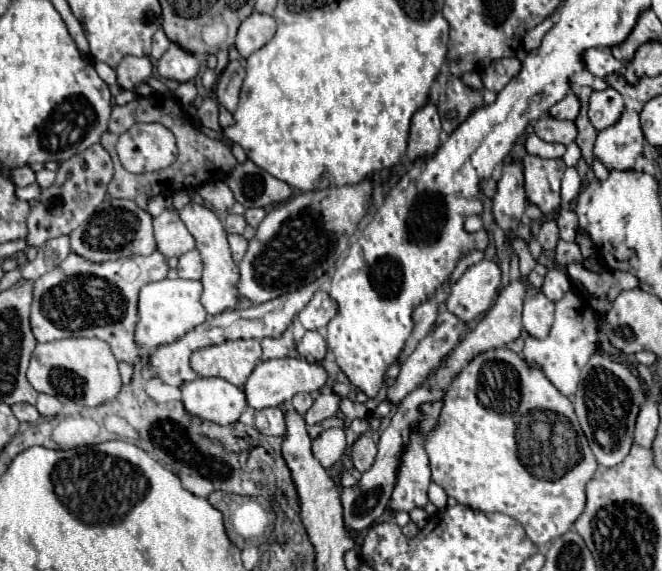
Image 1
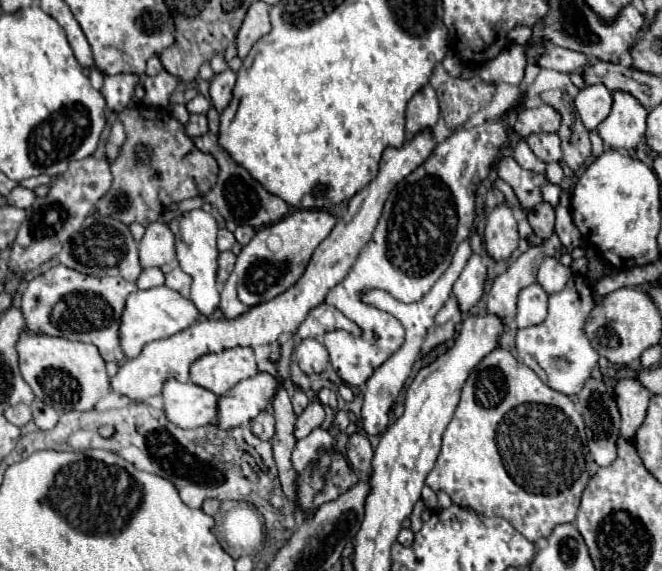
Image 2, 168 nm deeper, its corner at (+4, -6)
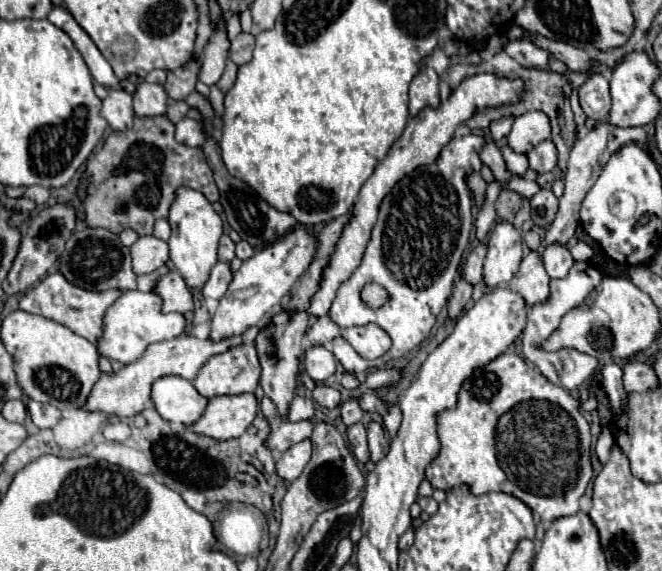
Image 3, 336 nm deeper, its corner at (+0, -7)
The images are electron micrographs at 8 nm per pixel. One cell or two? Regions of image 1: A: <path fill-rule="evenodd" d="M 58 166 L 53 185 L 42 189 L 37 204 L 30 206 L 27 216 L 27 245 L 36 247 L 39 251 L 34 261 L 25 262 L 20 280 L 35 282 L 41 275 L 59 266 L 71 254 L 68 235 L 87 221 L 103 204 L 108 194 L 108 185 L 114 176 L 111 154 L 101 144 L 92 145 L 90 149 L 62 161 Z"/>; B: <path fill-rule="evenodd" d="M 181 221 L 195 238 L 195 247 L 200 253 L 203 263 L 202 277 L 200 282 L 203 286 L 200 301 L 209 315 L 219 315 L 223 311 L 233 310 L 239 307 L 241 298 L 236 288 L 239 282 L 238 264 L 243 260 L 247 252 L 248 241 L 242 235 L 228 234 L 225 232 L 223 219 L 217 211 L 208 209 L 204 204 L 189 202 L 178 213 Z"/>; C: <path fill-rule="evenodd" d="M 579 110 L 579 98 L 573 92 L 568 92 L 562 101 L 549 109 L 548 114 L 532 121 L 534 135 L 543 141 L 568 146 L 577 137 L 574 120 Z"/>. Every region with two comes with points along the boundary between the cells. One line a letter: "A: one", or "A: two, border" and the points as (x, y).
A: two, border (67, 236), (61, 235), (51, 238), (38, 249)
B: two, border (228, 234), (228, 247), (232, 260), (237, 264)
C: two, border (548, 113), (555, 118), (573, 121)

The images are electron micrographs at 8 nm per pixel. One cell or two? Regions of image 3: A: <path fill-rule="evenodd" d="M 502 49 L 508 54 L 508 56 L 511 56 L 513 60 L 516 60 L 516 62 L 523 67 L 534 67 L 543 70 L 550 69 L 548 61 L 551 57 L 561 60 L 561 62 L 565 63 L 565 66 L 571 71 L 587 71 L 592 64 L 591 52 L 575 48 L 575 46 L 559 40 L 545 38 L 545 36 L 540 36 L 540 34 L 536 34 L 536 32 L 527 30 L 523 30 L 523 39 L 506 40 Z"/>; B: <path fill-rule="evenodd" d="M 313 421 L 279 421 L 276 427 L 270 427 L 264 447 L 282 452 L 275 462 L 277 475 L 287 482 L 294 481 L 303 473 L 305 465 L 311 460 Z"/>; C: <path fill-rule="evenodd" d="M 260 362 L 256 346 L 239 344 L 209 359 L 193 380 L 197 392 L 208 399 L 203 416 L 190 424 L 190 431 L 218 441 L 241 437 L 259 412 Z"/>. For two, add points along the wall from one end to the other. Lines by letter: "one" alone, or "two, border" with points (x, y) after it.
A: two, border (523, 39), (528, 39), (538, 47), (546, 49), (552, 56)
B: two, border (309, 439), (306, 438), (293, 443), (282, 452)
C: two, border (256, 394), (253, 392), (222, 394), (214, 395), (208, 399)

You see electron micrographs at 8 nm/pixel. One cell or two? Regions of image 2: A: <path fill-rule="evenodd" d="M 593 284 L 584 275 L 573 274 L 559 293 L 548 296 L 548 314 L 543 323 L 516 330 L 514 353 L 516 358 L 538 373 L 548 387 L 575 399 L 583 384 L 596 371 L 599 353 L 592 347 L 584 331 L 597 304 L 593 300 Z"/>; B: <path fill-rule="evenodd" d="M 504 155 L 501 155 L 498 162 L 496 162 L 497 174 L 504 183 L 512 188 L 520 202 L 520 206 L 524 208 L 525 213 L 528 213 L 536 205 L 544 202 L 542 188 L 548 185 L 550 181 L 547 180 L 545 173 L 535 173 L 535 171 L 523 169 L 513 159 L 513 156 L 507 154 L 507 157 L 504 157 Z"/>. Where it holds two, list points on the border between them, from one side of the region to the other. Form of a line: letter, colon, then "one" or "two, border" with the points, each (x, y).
A: one
B: one

